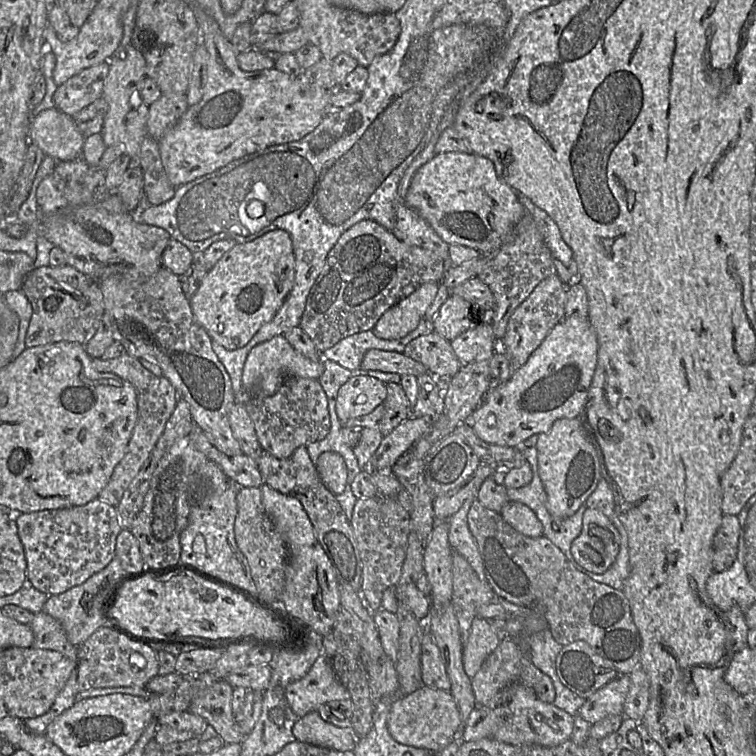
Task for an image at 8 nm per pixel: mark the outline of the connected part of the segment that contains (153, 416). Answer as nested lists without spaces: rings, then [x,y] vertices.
[[[128,354],[109,360],[92,359],[92,366],[99,372],[113,373],[123,380],[130,382],[137,392],[138,421],[134,427],[126,453],[115,467],[108,484],[97,497],[101,501],[117,507],[133,479],[150,458],[179,399],[182,399],[182,397],[179,396],[177,390],[168,379],[151,373],[138,359]]]

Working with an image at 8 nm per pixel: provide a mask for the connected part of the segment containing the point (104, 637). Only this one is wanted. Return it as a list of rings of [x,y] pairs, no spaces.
[[[106,623],[79,647],[77,664],[78,692],[93,688],[145,685],[159,675],[157,650],[153,645],[133,641],[110,628]]]

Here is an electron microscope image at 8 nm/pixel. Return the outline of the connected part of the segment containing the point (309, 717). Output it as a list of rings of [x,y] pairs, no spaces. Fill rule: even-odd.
[[[317,710],[300,717],[292,733],[298,741],[337,751],[352,751],[357,743],[351,727],[334,726],[324,721]]]

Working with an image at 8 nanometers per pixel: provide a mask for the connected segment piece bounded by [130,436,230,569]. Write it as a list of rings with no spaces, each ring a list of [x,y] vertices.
[[[189,436],[171,447],[158,463],[143,507],[130,528],[139,543],[146,568],[159,569],[180,563],[180,536],[188,525],[191,509],[208,492],[223,492],[229,481],[222,469],[195,447]]]

